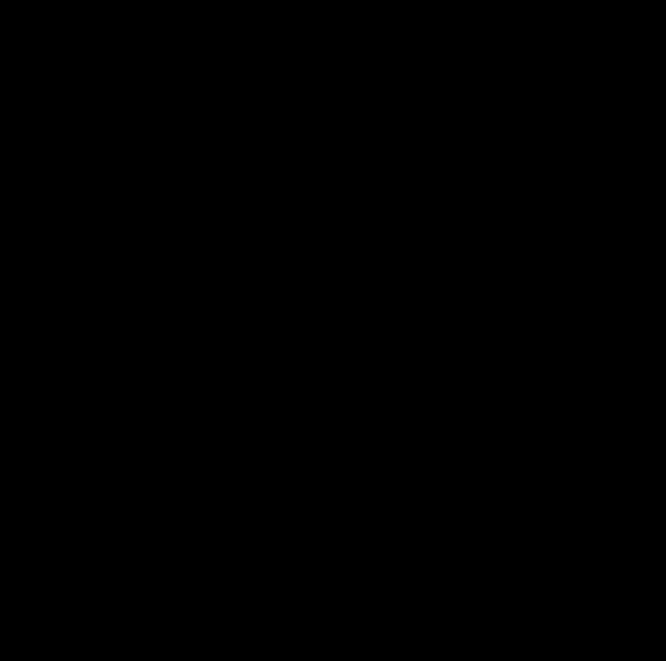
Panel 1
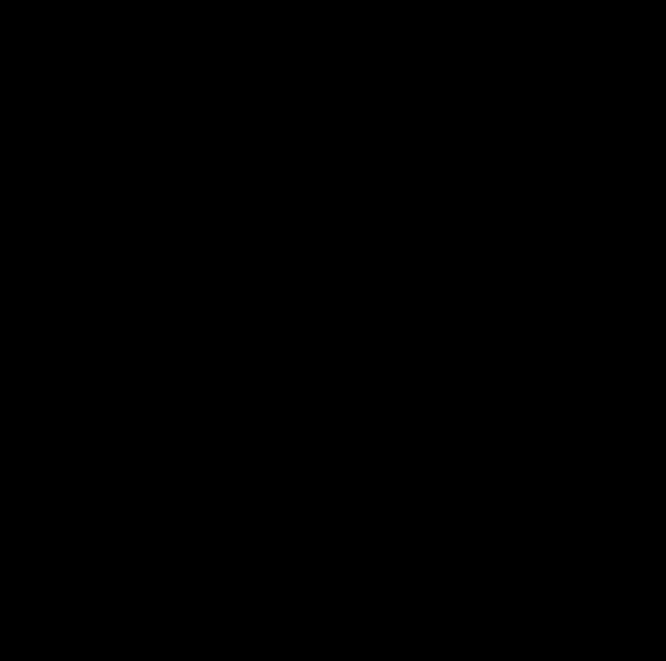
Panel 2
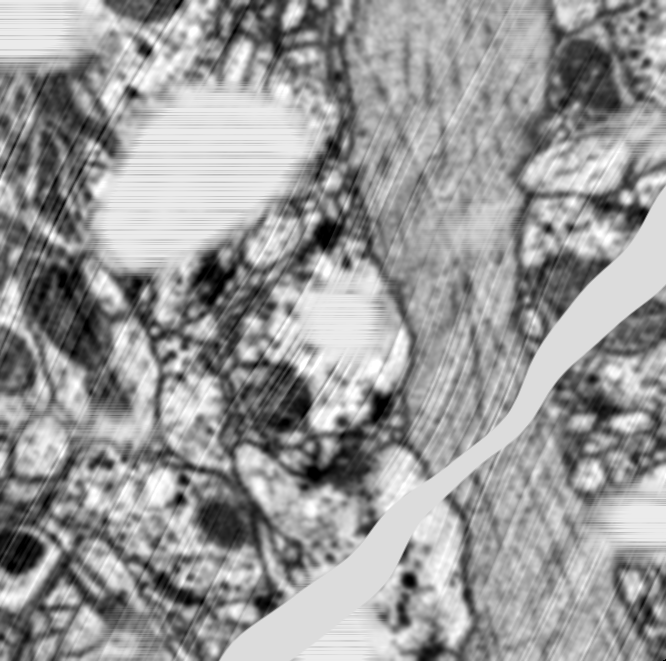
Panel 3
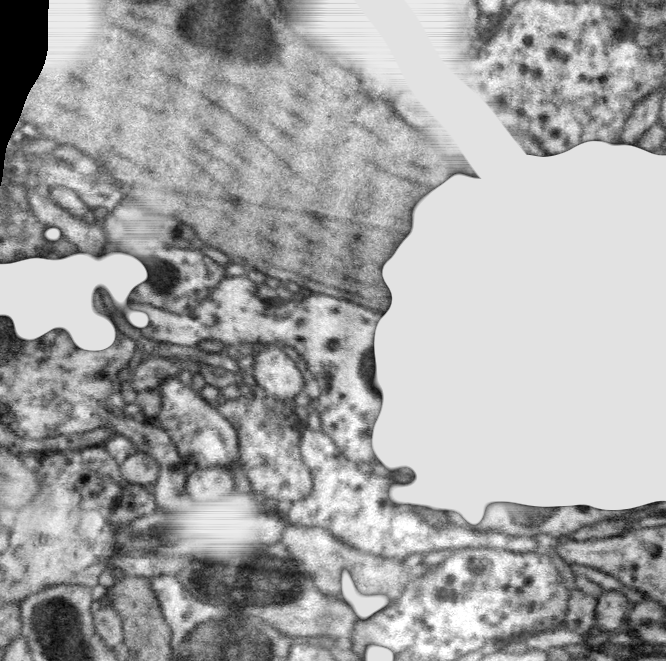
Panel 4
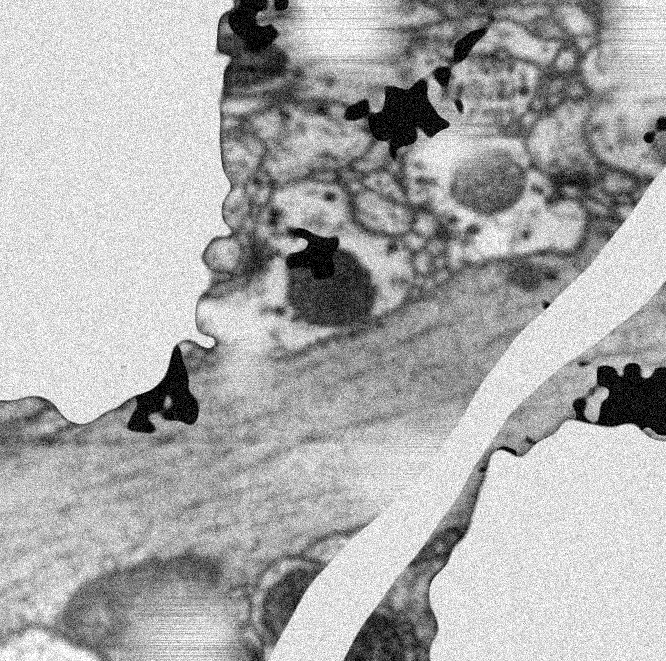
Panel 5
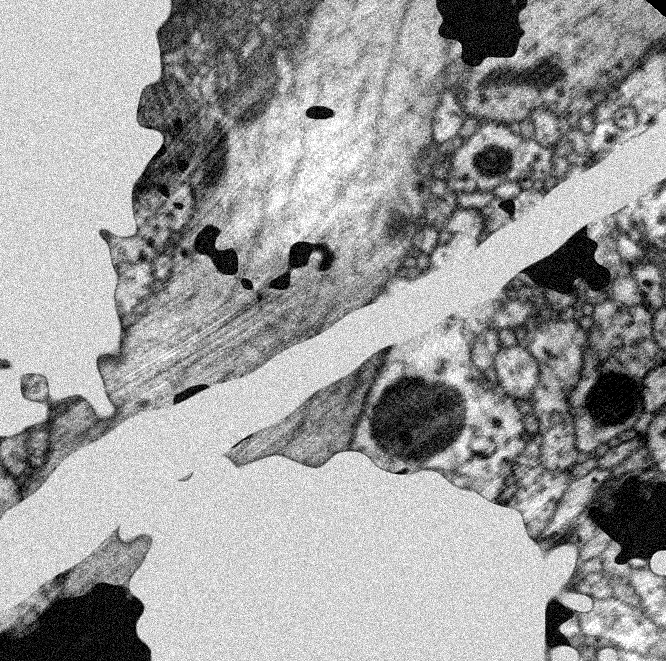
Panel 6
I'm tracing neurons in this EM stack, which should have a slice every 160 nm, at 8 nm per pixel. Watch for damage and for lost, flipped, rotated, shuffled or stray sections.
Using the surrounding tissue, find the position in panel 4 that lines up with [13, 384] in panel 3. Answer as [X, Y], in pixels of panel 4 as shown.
[251, 658]

